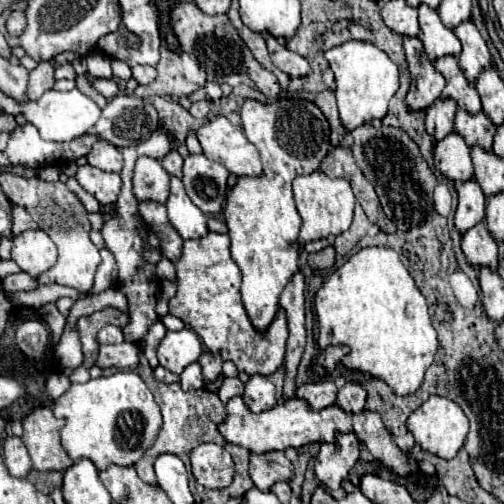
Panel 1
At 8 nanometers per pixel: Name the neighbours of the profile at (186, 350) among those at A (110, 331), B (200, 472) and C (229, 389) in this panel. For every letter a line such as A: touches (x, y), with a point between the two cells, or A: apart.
A: apart
B: apart
C: apart

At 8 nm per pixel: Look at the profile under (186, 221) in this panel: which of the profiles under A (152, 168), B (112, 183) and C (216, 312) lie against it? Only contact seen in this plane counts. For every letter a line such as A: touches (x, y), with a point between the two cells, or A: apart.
A: touches (169, 190)
B: apart
C: touches (197, 238)

